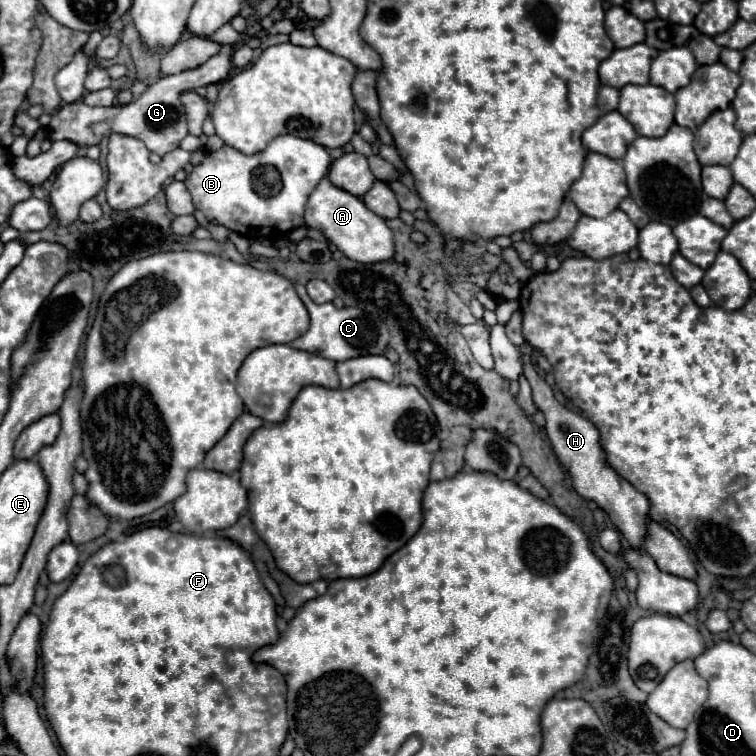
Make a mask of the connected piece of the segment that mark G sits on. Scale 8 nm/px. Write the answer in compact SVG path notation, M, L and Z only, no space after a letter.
M223 44L219 54L209 58L205 64L193 70L179 72L175 76L163 76L155 84L151 84L139 100L125 104L125 106L109 106L109 108L99 108L99 106L87 106L81 100L71 102L67 106L61 106L55 114L51 114L51 122L47 126L47 138L49 140L73 140L79 146L91 146L99 144L105 134L119 132L127 136L137 136L145 142L145 146L155 152L157 156L163 156L177 148L181 140L187 134L187 122L185 114L177 114L177 96L187 90L195 90L201 86L207 86L211 82L221 82L229 76L231 70L231 54L235 46Z

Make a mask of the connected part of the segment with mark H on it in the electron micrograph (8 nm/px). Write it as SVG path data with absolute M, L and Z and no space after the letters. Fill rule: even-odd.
M521 354L521 364L523 364L523 374L525 374L525 378L529 380L529 384L533 388L533 402L545 414L545 420L547 420L545 432L551 440L551 446L553 446L557 458L569 470L569 474L573 478L575 492L581 494L583 498L589 498L589 500L597 502L609 514L611 522L623 534L631 547L642 547L647 534L647 520L649 520L649 500L647 500L647 496L637 492L627 480L621 480L621 476L617 476L617 472L613 472L613 468L609 468L605 464L605 454L599 446L597 428L587 418L583 418L581 414L577 414L573 410L567 410L565 406L561 406L555 400L547 382L541 376L537 376L535 366L531 364L531 358Z

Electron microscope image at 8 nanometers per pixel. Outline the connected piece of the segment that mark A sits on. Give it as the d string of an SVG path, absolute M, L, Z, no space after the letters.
M323 178L317 184L317 188L311 192L307 200L305 224L309 228L319 230L349 260L363 262L363 264L375 264L375 262L389 262L395 254L393 232L387 228L385 220L379 218L375 212L369 212L369 208L365 208L361 198L333 186L327 178Z

